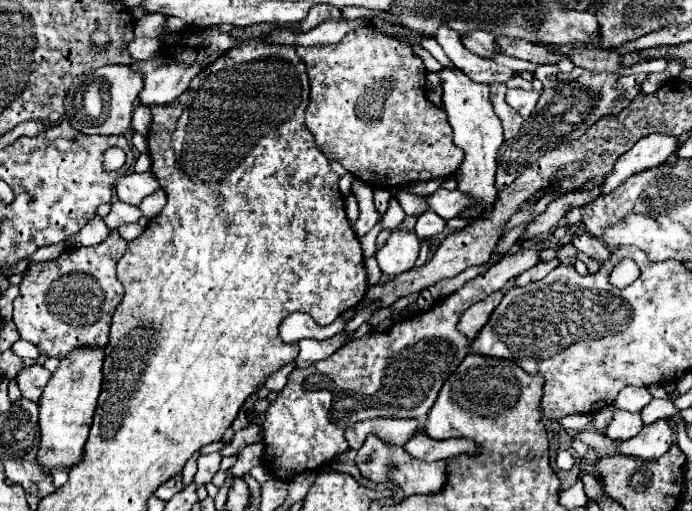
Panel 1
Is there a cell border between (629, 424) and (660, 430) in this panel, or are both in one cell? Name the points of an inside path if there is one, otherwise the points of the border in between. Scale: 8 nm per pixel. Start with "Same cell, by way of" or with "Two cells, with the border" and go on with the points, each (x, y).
Two cells, with the border (617, 445), (639, 434), (645, 425)

